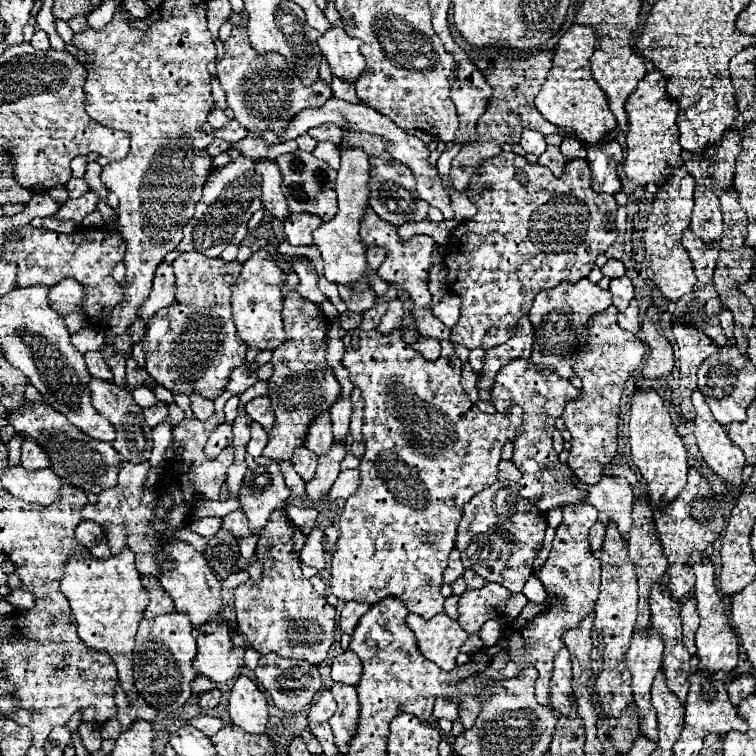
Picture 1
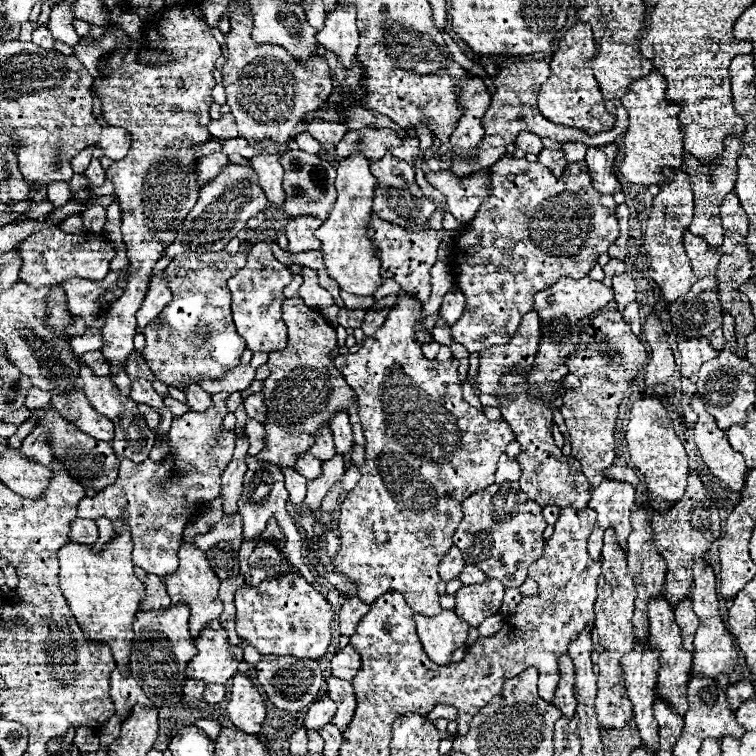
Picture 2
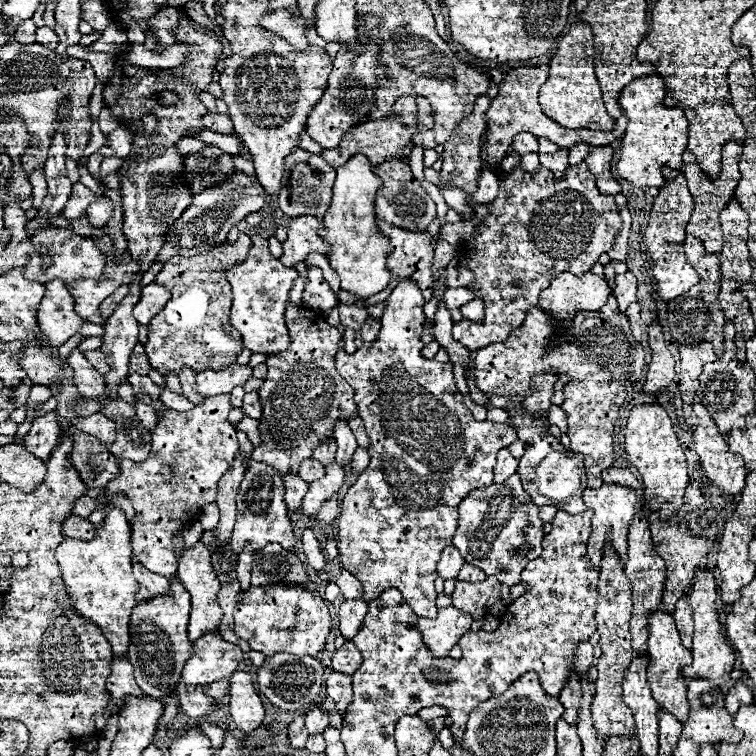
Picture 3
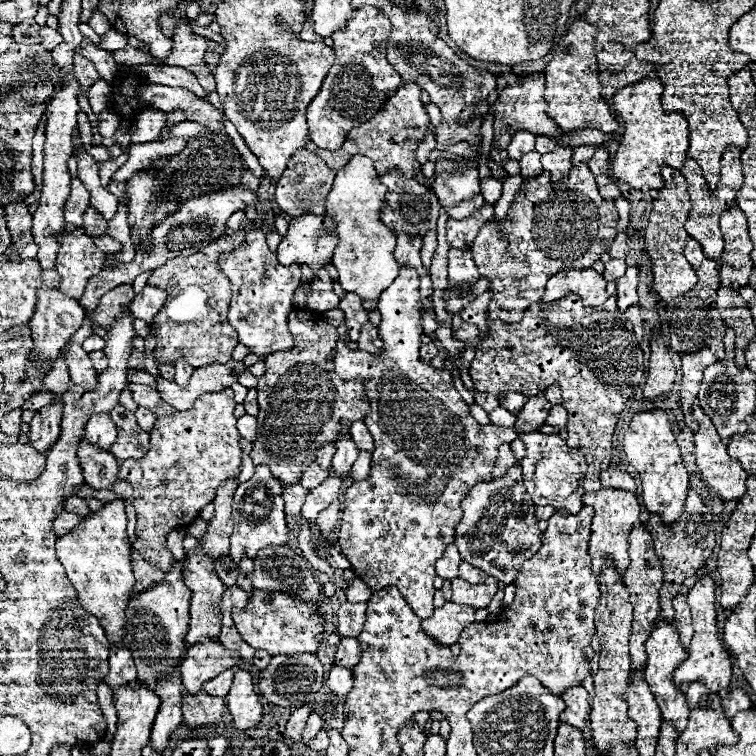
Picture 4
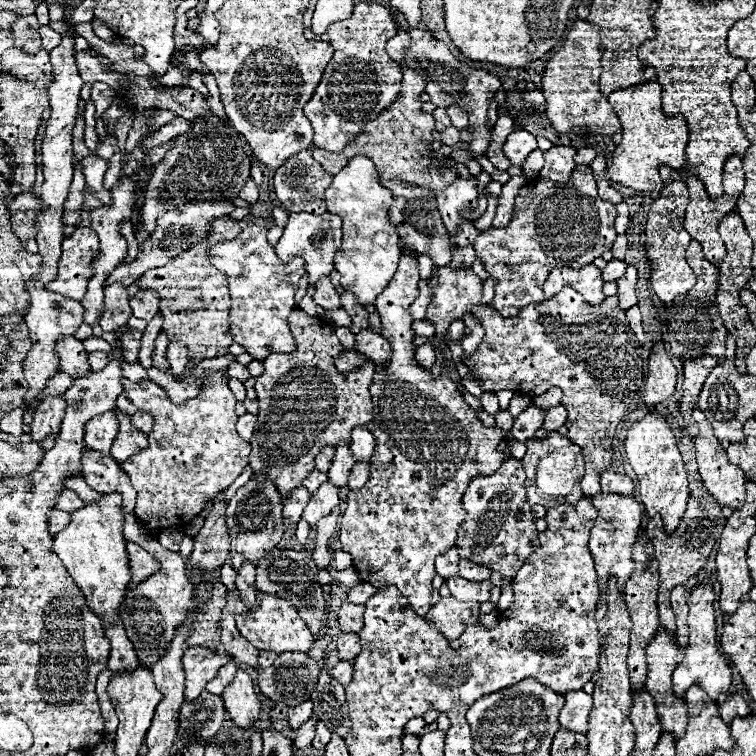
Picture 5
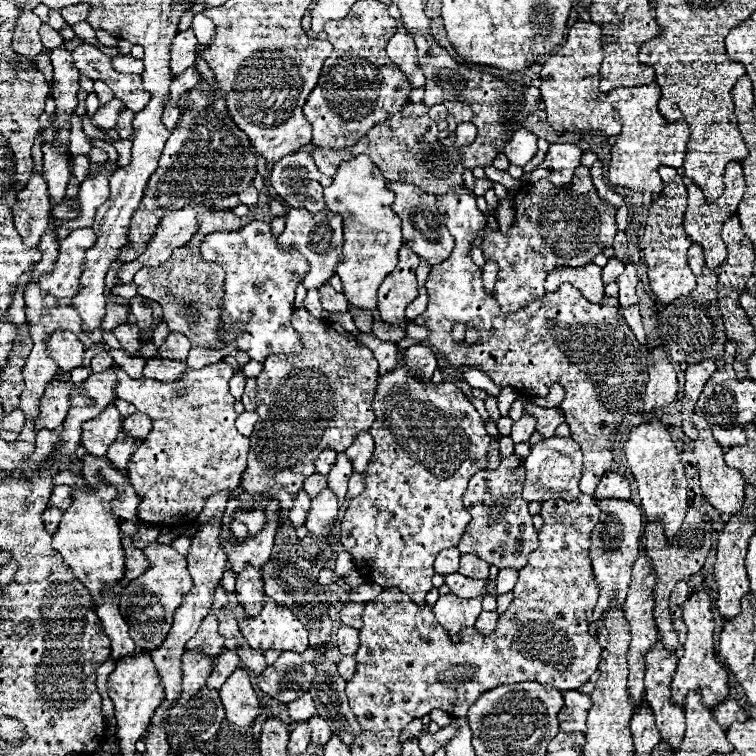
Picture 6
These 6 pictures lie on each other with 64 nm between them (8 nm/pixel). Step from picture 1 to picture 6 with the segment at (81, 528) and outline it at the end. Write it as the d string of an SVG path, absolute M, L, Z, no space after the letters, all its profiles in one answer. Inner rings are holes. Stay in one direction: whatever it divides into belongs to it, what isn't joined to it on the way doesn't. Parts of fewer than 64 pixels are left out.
M48 508L44 514L42 514L42 520L44 520L44 526L50 534L54 534L58 530L58 520L62 518L62 512L58 508Z

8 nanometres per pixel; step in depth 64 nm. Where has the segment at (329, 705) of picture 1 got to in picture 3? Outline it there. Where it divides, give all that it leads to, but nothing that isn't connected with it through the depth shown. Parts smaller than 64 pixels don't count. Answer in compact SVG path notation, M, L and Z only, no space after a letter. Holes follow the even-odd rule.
M312 708L306 712L306 730L308 734L322 734L322 730L326 730L328 726L328 714L322 712L320 708Z

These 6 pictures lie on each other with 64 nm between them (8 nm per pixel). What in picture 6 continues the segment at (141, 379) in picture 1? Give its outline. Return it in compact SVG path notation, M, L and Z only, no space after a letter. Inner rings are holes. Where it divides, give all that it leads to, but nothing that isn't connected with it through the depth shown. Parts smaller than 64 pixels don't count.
M120 324L112 330L116 334L116 338L120 340L122 344L122 350L128 354L128 356L134 356L134 352L140 348L140 342L138 342L138 326L136 324Z

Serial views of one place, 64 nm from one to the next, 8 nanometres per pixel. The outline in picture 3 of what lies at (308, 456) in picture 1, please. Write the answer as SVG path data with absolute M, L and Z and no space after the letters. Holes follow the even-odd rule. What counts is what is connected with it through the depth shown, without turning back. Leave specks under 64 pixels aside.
M308 458L308 460L304 460L302 462L302 466L300 466L300 472L298 472L298 476L306 482L306 484L310 484L310 482L316 482L318 478L324 478L324 466L318 462L318 460L314 460L314 458Z

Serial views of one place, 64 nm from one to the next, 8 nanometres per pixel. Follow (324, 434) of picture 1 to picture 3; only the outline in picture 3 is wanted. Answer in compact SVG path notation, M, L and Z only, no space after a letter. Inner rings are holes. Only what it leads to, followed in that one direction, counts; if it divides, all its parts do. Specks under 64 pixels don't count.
M328 440L328 442L322 442L320 446L316 446L312 458L318 458L318 462L322 462L324 466L328 466L330 462L334 462L334 456L336 456L336 446L334 446L334 440Z

